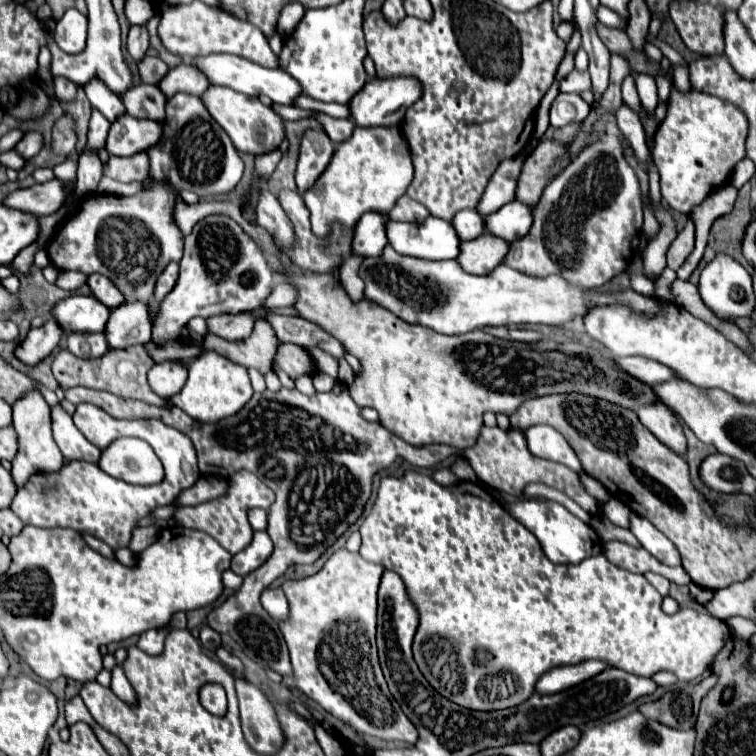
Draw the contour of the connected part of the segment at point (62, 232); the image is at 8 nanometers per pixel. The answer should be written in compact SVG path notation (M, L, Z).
M151 182L151 186L137 196L115 196L115 194L87 194L77 210L67 218L53 240L47 246L51 262L59 270L77 270L83 274L103 274L107 276L125 296L125 302L149 304L155 292L157 278L169 262L179 262L183 256L183 234L173 226L173 202L177 192L161 182Z

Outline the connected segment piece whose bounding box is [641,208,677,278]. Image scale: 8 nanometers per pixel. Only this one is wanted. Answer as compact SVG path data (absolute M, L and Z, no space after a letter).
M665 208L661 210L653 210L655 212L655 218L659 220L661 224L661 230L655 238L651 238L645 246L645 250L641 252L641 258L643 258L643 266L645 266L645 276L647 278L653 278L653 276L659 276L665 268L665 252L669 248L669 244L675 240L677 232L675 232L675 222L673 218L667 214Z

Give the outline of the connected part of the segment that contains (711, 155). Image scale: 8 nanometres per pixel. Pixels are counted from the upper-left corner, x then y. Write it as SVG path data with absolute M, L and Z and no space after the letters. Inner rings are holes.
M671 90L669 110L665 120L659 124L653 146L653 160L661 176L661 196L677 212L689 212L697 206L709 192L729 182L733 166L745 156L745 138L747 138L747 118L729 102L721 102L709 94L691 90L687 94Z

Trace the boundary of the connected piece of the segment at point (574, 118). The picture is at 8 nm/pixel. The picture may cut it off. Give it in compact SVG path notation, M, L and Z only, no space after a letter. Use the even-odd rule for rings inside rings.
M559 94L549 110L549 124L559 128L571 122L583 122L589 114L589 104L579 94Z

